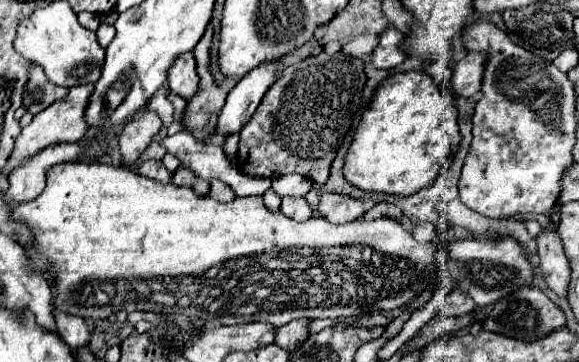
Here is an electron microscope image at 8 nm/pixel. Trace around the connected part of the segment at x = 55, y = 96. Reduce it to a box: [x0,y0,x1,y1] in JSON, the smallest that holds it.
[23,65,69,115]

